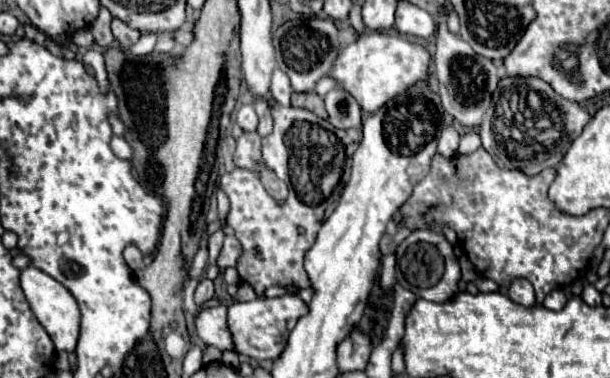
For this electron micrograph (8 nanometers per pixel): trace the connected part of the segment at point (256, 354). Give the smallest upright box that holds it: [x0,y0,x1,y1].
[229,294,309,360]

